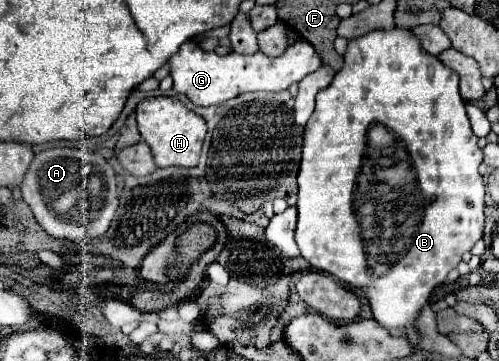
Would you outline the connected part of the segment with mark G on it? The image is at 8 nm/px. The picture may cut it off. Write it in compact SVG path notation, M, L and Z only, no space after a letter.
M297 40L293 46L285 50L283 56L271 58L263 52L255 52L249 56L231 52L225 56L217 56L215 52L205 52L195 42L185 42L181 50L169 58L169 76L173 78L173 90L179 94L185 94L193 104L197 106L211 106L227 102L239 94L245 92L281 92L287 90L293 82L301 82L303 74L311 74L317 70L323 62L319 54L315 54L311 42Z

